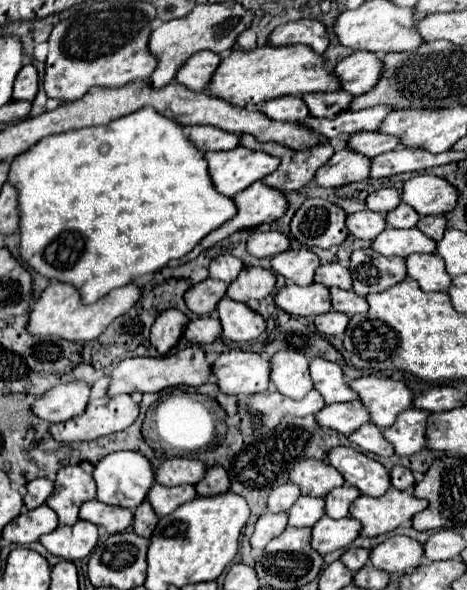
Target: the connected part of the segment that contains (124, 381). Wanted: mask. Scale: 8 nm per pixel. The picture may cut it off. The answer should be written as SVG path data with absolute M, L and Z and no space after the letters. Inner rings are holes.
M188 346L174 356L160 358L128 358L122 360L112 372L112 384L108 388L108 396L116 394L132 394L132 392L160 392L168 386L202 386L210 378L210 362L206 360L206 352L202 346Z

